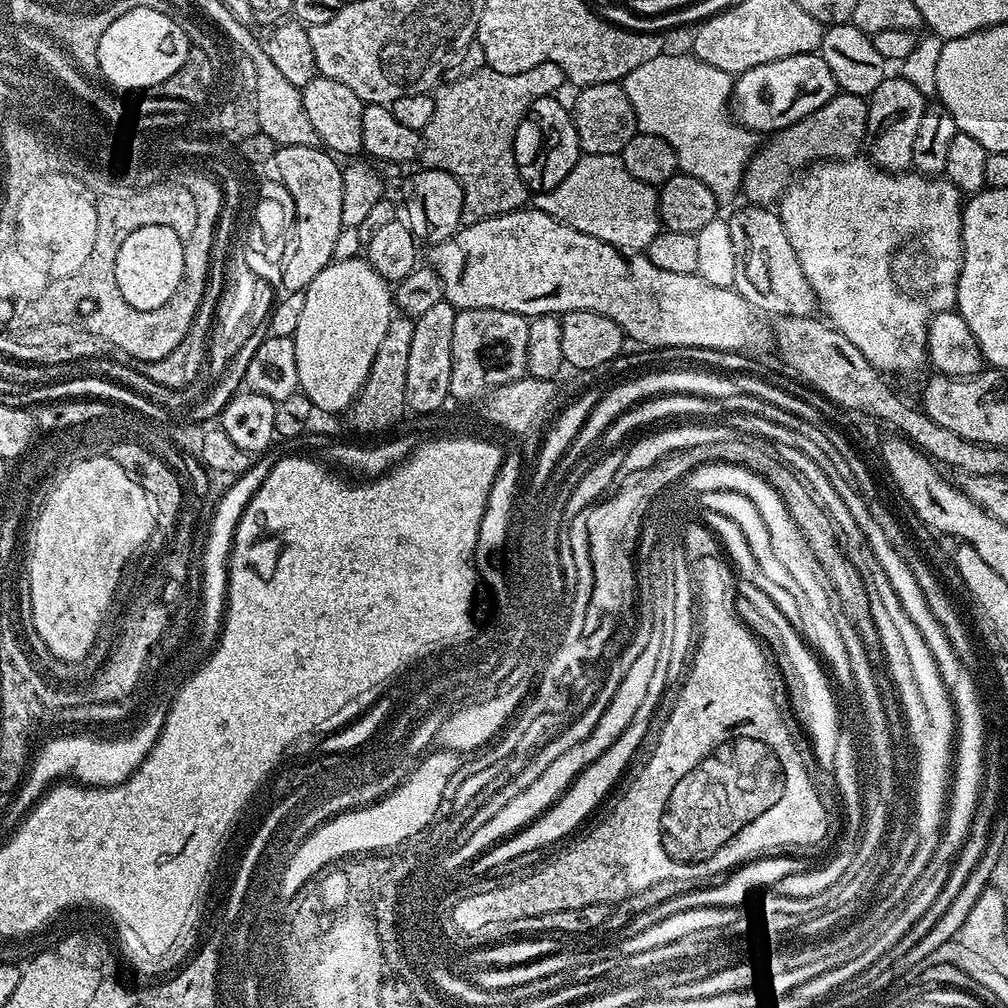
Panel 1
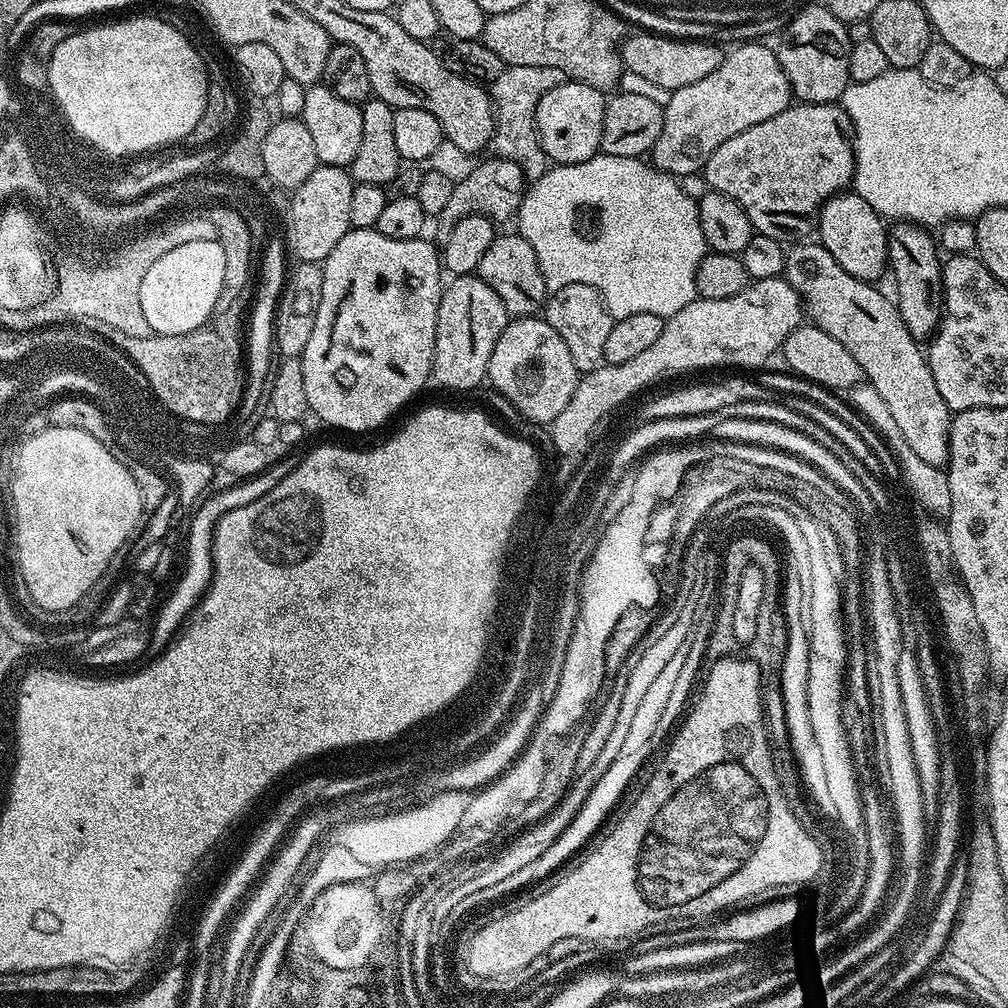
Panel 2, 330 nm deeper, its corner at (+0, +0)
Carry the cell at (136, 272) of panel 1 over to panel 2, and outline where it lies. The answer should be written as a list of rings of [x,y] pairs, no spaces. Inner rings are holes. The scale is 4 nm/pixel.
[[[219,239],[183,243],[154,262],[142,279],[141,306],[145,321],[158,336],[181,336],[212,318],[226,275],[226,254]]]

